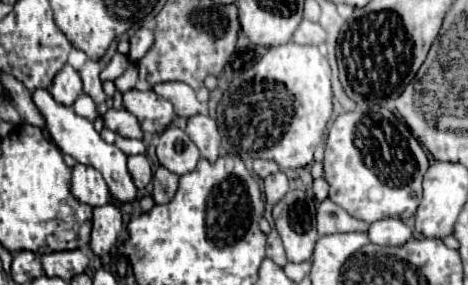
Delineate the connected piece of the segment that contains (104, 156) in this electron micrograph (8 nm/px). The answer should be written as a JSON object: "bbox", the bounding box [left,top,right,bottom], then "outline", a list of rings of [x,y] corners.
{"bbox":[32,88,136,202],"outline":[[[44,88],[34,90],[34,92],[32,92],[32,100],[34,100],[34,104],[38,106],[38,110],[40,110],[40,114],[42,114],[44,122],[46,122],[44,130],[50,134],[50,138],[54,140],[54,144],[60,148],[62,154],[70,154],[70,156],[76,158],[80,164],[92,166],[92,168],[96,168],[98,172],[102,172],[102,176],[104,176],[104,180],[106,180],[106,184],[108,184],[108,188],[110,188],[110,194],[112,194],[116,200],[126,200],[126,202],[130,202],[130,200],[136,198],[136,186],[134,186],[134,182],[132,182],[132,178],[130,178],[130,174],[128,174],[128,170],[126,170],[126,158],[128,158],[128,156],[126,156],[120,148],[116,148],[114,144],[106,144],[106,142],[100,138],[100,134],[94,130],[94,126],[92,126],[90,120],[78,116],[72,108],[58,104],[48,90],[44,90]]]}

